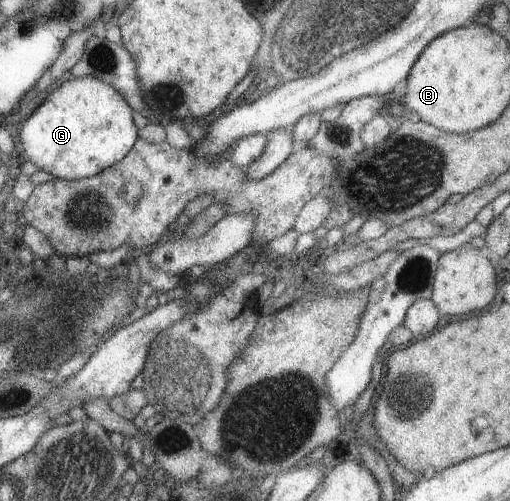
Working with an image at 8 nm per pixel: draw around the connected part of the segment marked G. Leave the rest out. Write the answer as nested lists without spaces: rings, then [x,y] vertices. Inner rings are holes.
[[[71,75],[69,79],[60,81],[53,93],[47,95],[47,99],[37,109],[29,111],[19,131],[21,157],[28,159],[38,170],[49,173],[55,179],[65,181],[85,179],[121,161],[121,158],[129,153],[129,149],[138,138],[132,113],[133,109],[111,85],[91,75],[81,77]]]

